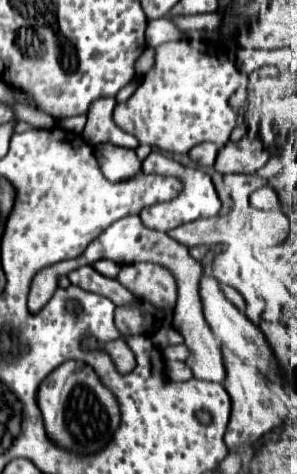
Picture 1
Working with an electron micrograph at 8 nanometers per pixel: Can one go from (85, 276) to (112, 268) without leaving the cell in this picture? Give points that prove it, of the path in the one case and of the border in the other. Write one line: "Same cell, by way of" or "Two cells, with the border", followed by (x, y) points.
Two cells, with the border (93, 265), (93, 268), (97, 270), (99, 274), (103, 274), (103, 276), (107, 276), (107, 278), (116, 279)

